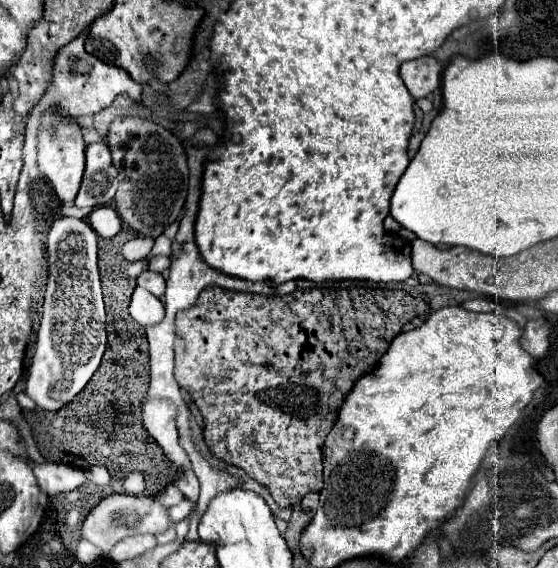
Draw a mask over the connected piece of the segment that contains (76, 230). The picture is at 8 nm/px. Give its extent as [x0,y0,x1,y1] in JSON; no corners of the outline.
[27,217,105,411]

